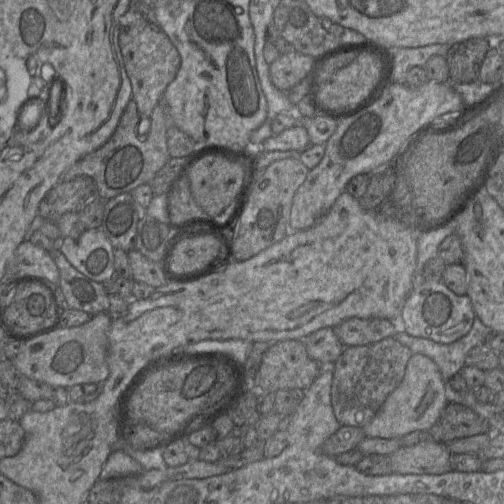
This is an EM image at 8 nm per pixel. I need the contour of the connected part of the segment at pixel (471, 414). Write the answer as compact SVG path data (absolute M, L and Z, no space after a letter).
M449 403L439 420L427 431L430 441L449 443L480 434L493 434L490 423L471 408Z

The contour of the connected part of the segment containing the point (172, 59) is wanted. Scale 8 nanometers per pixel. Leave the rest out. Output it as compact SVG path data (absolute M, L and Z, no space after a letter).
M134 1L119 20L119 47L123 56L126 74L132 86L132 99L135 100L140 118L151 117L154 107L161 99L168 84L175 78L180 67L180 54L158 23L152 7Z

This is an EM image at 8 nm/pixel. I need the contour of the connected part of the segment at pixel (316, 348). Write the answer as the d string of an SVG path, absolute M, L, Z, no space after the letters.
M333 327L319 329L301 341L308 355L321 366L333 366L345 349Z

